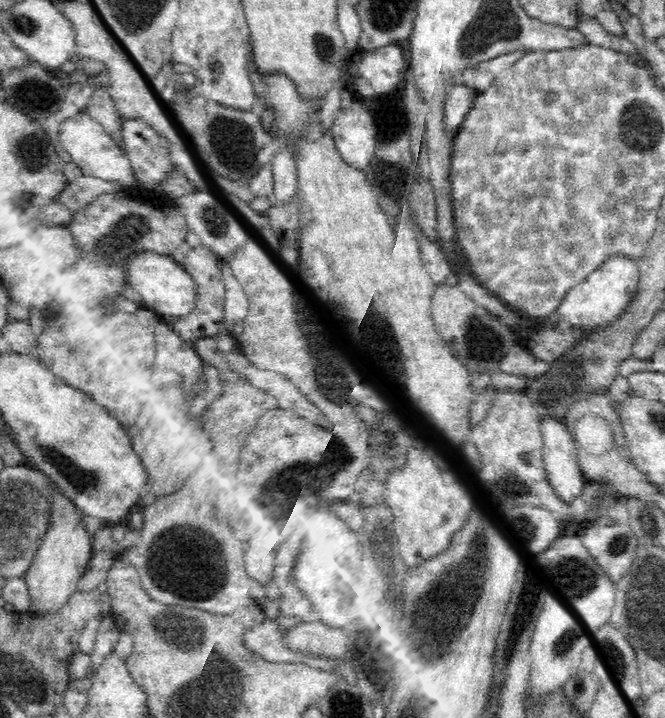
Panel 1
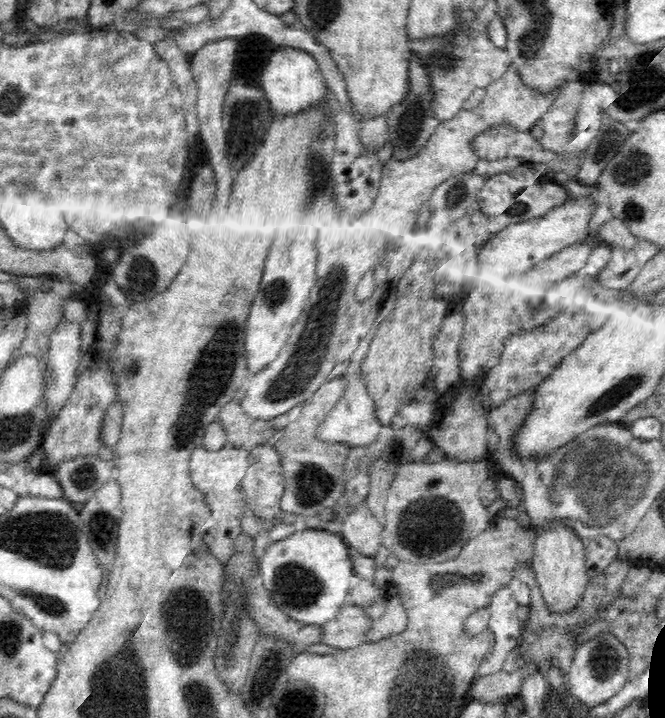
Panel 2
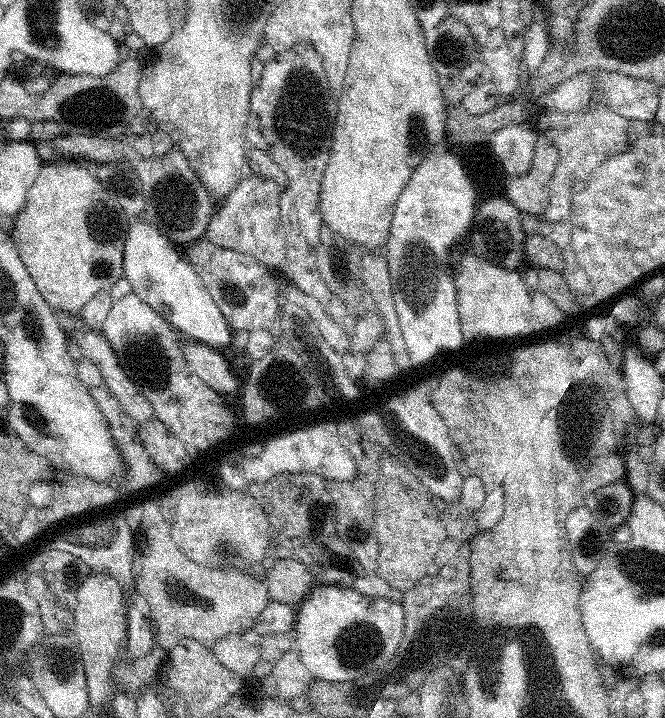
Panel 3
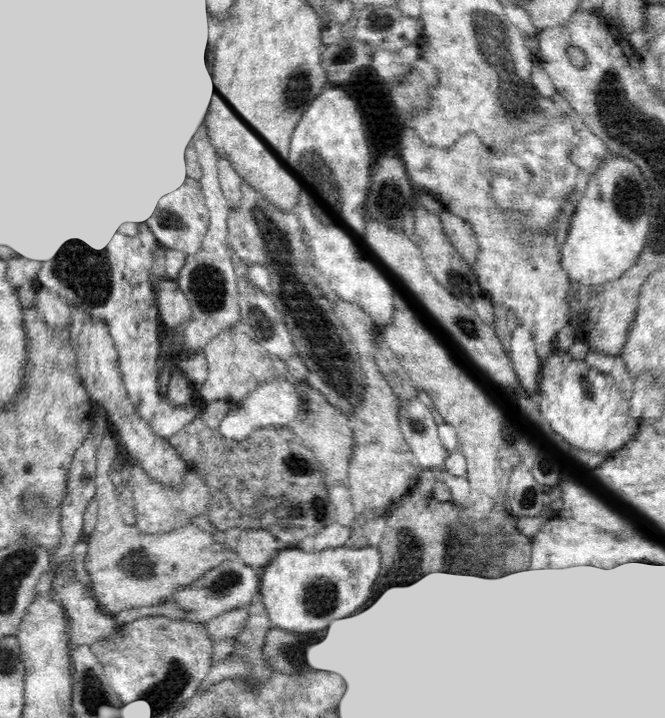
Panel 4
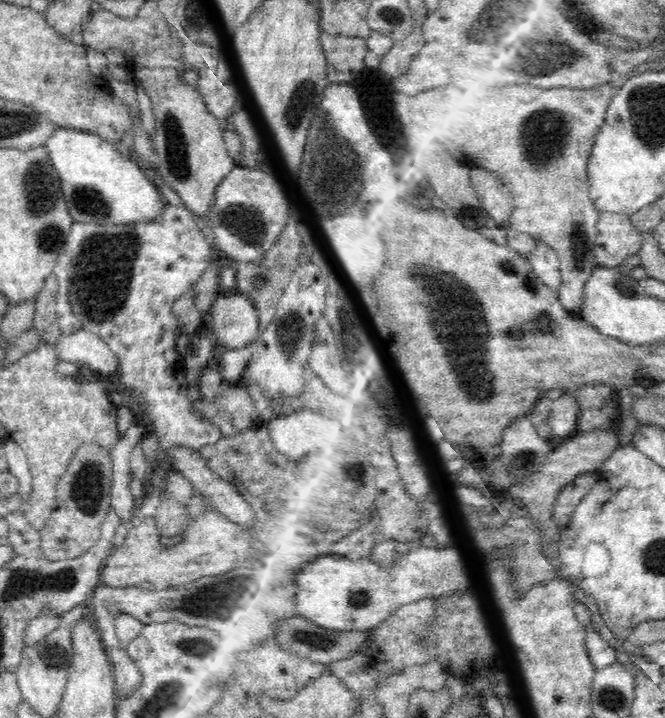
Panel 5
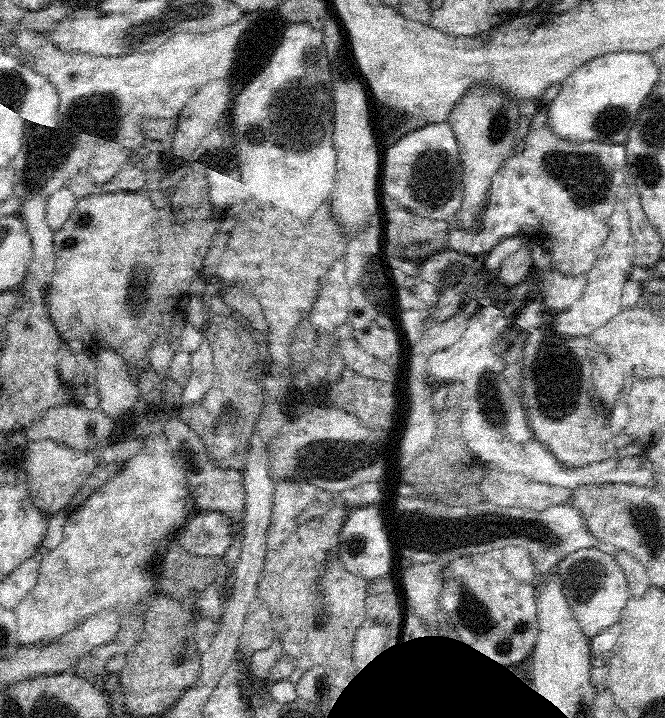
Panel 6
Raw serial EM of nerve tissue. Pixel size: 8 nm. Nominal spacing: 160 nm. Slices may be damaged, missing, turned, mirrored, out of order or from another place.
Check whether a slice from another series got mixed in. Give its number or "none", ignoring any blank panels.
none

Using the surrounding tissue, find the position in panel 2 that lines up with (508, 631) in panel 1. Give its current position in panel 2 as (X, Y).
(133, 613)

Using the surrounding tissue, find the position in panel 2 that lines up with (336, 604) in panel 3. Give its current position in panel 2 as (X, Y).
(323, 559)

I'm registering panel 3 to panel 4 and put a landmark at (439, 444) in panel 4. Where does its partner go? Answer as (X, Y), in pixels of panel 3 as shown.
(466, 492)

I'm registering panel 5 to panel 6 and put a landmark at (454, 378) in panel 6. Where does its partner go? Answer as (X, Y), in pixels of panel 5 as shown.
(179, 463)

